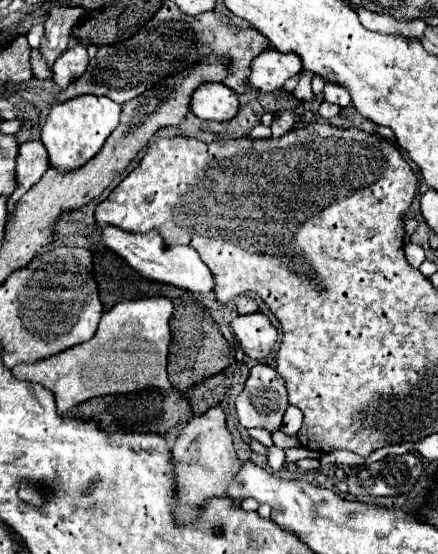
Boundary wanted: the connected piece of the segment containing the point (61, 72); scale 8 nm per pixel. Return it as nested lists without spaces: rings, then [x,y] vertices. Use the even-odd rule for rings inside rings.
[[[73,47],[67,49],[65,53],[61,53],[61,57],[57,57],[57,61],[53,63],[53,81],[65,89],[73,79],[77,79],[79,75],[85,73],[87,69],[87,49],[81,47]]]

